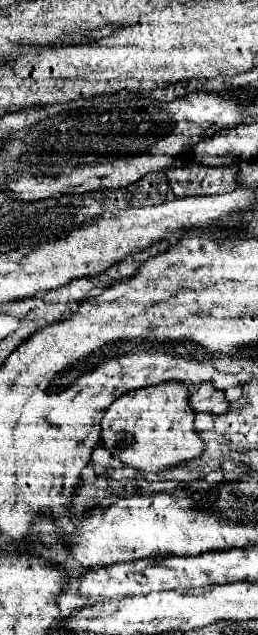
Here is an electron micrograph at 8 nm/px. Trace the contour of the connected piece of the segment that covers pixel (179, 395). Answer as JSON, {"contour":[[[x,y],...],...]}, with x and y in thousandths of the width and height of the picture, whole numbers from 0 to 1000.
{"contour":[[[651,603],[589,613],[527,613],[457,625],[395,660],[395,701],[465,729],[566,745],[620,745],[682,732],[760,723],[791,710],[791,698],[744,676],[752,650],[729,644],[729,613]]]}

